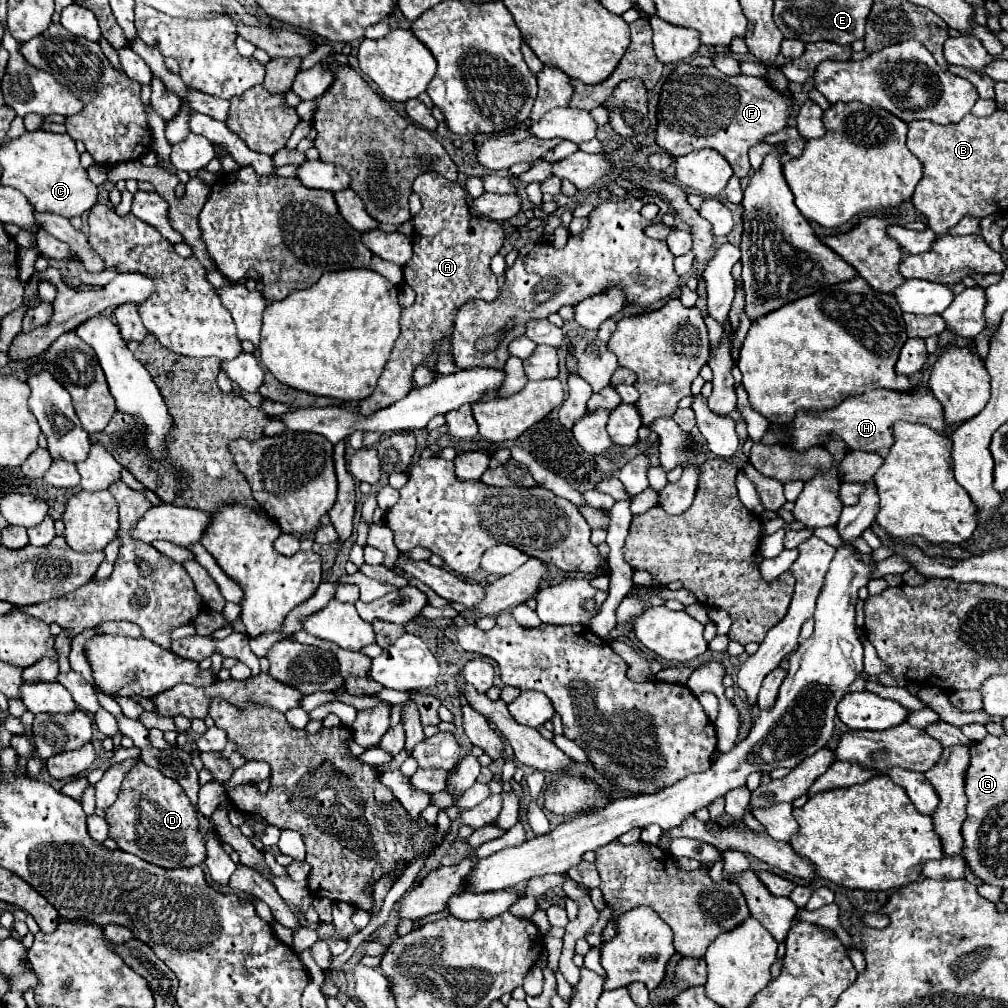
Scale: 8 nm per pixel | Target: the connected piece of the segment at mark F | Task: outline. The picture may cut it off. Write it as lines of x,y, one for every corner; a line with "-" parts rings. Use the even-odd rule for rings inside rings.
680,62
666,78
658,98
656,144
674,158
704,146
714,148
732,164
734,176
746,178
750,174
750,146
760,144
766,134
788,126
792,108
792,98
776,92
764,78
726,76
714,66
694,68

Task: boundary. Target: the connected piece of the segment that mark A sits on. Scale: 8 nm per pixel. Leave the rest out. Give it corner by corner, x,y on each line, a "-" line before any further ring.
422,174
414,180
412,188
420,196
422,210
412,216
414,256
404,266
404,280
416,292
416,302
402,310
400,340
392,350
376,392
360,400
360,414
372,414
404,398
412,390
412,374
416,366
424,364
432,352
438,354
434,370
444,376
454,374
454,356
442,348
442,340
452,340
456,310
470,300
492,302
500,294
498,278
490,270
490,260
504,244
502,224
484,216
474,216
468,206
466,190
458,182
450,182
440,174

